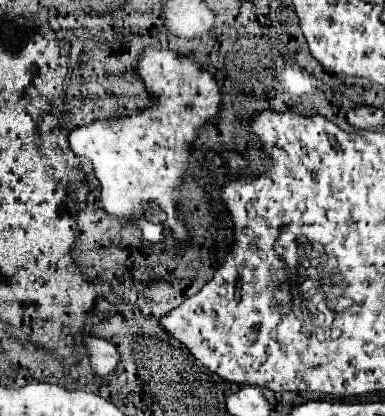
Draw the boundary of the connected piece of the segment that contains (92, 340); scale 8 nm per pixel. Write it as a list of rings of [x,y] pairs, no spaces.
[[[85,336],[83,344],[87,348],[91,368],[97,376],[107,378],[109,374],[113,374],[117,370],[119,362],[121,362],[121,356],[111,342],[107,342],[103,338],[97,338],[97,336]]]

